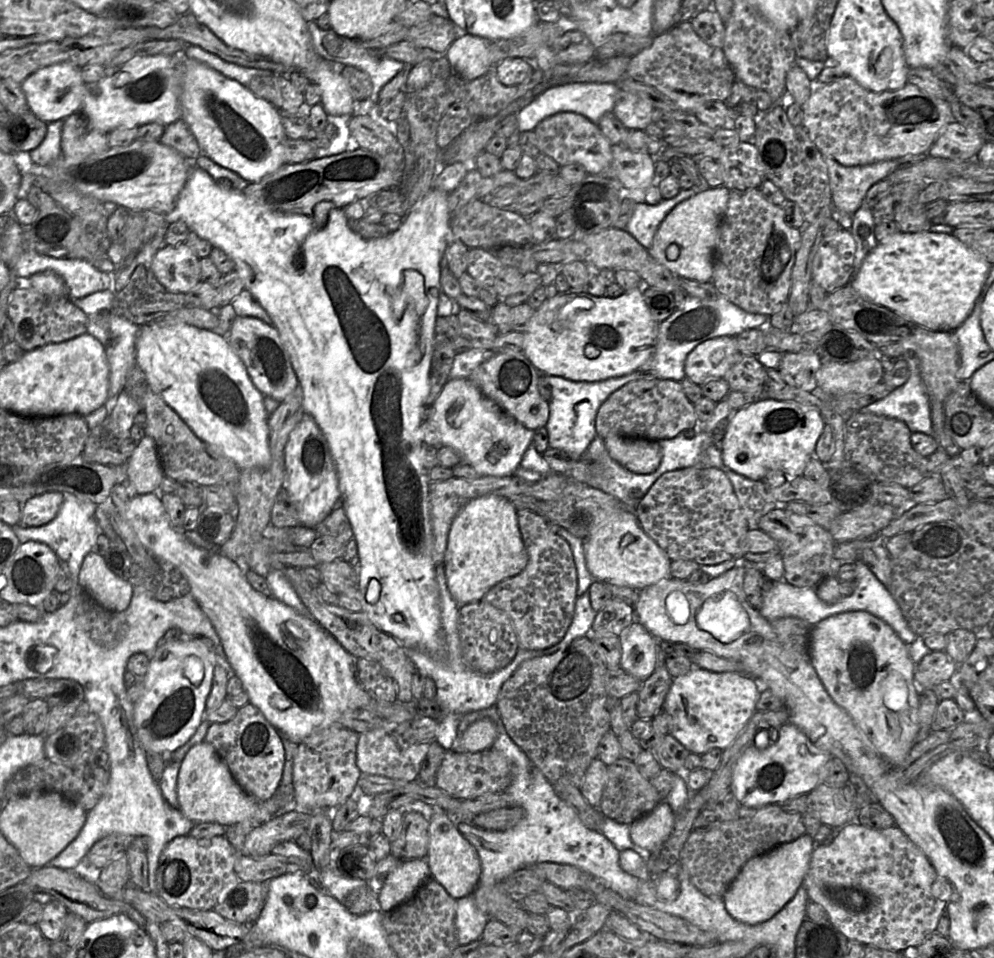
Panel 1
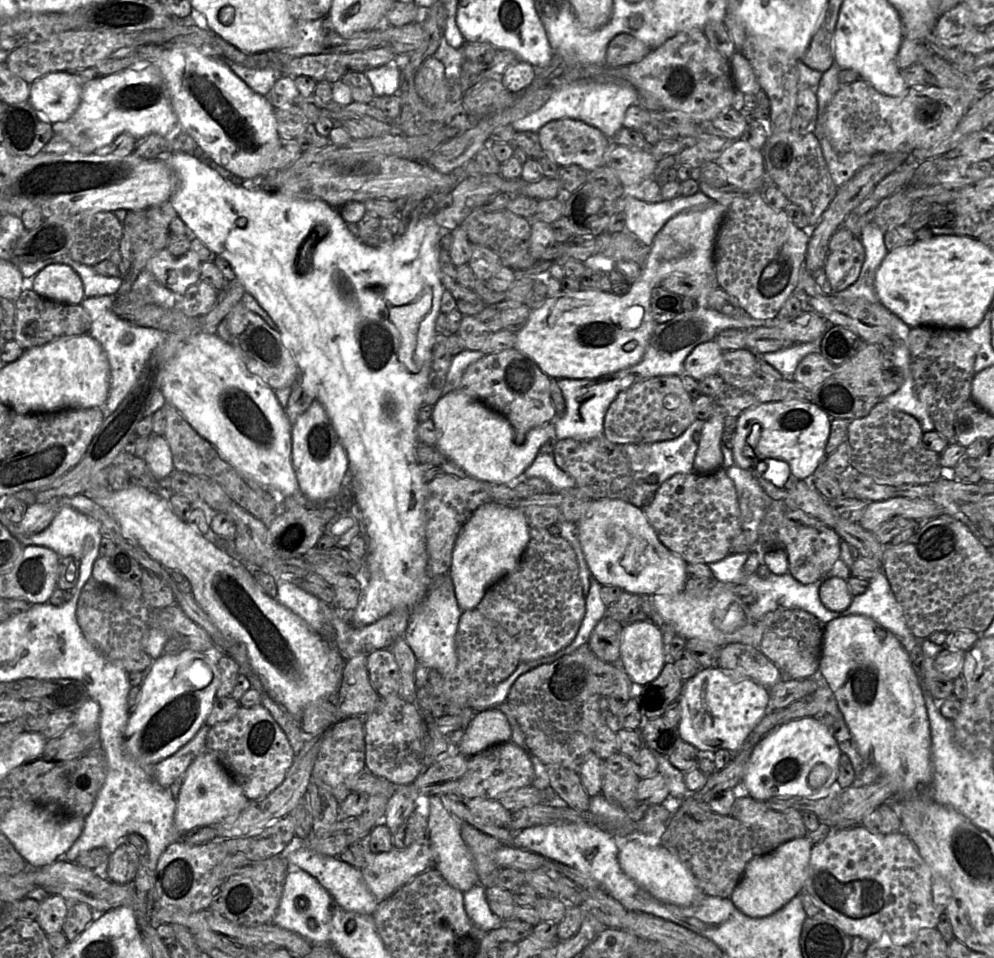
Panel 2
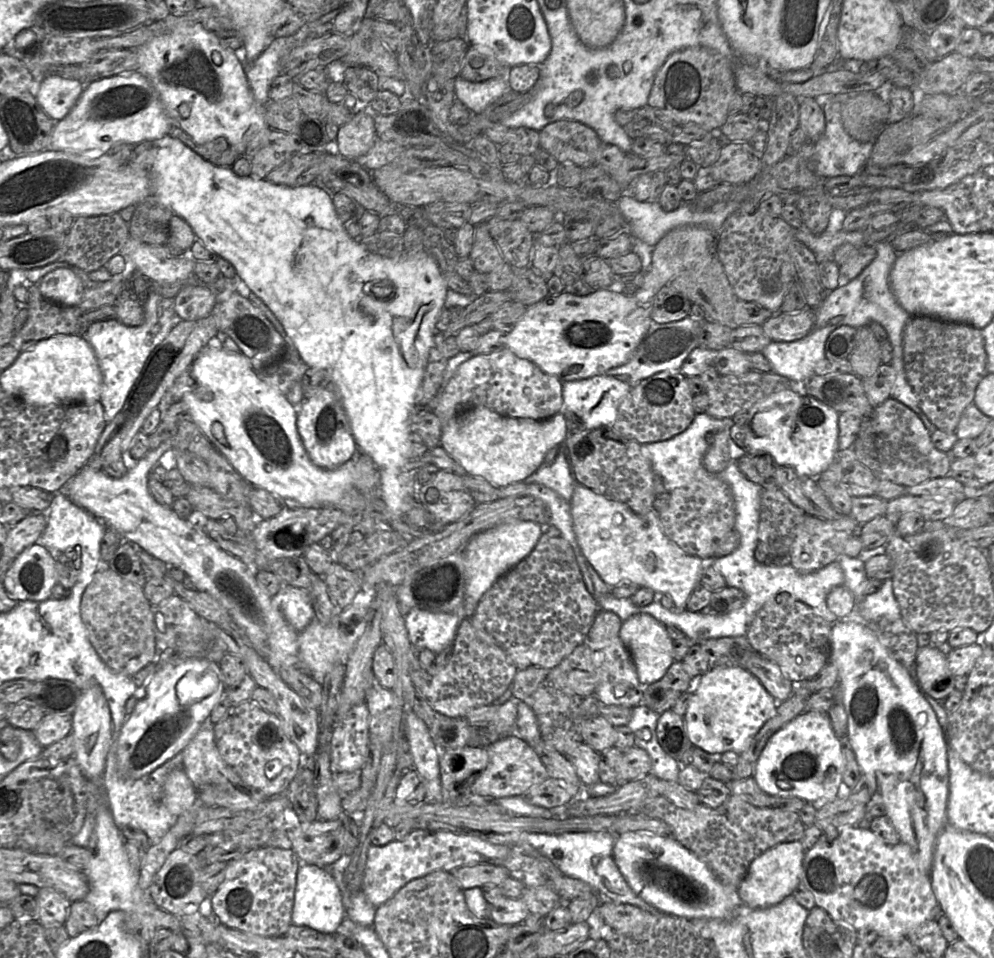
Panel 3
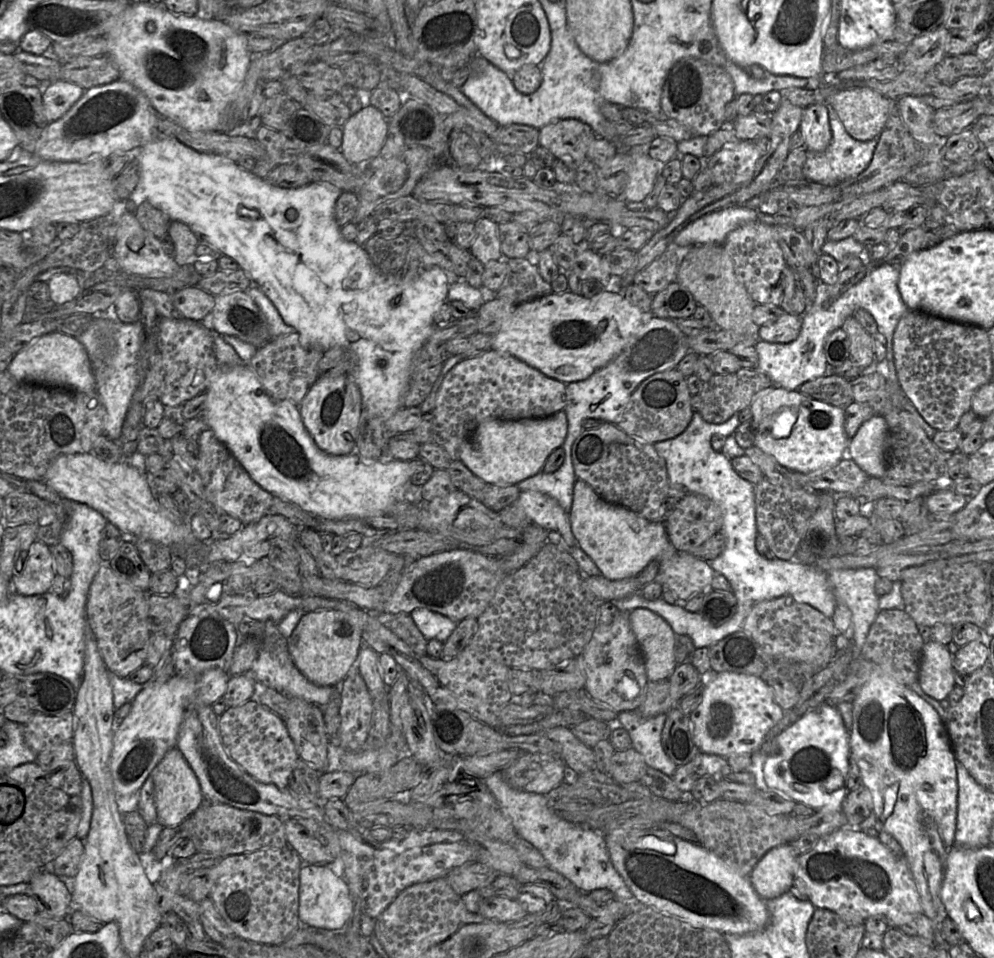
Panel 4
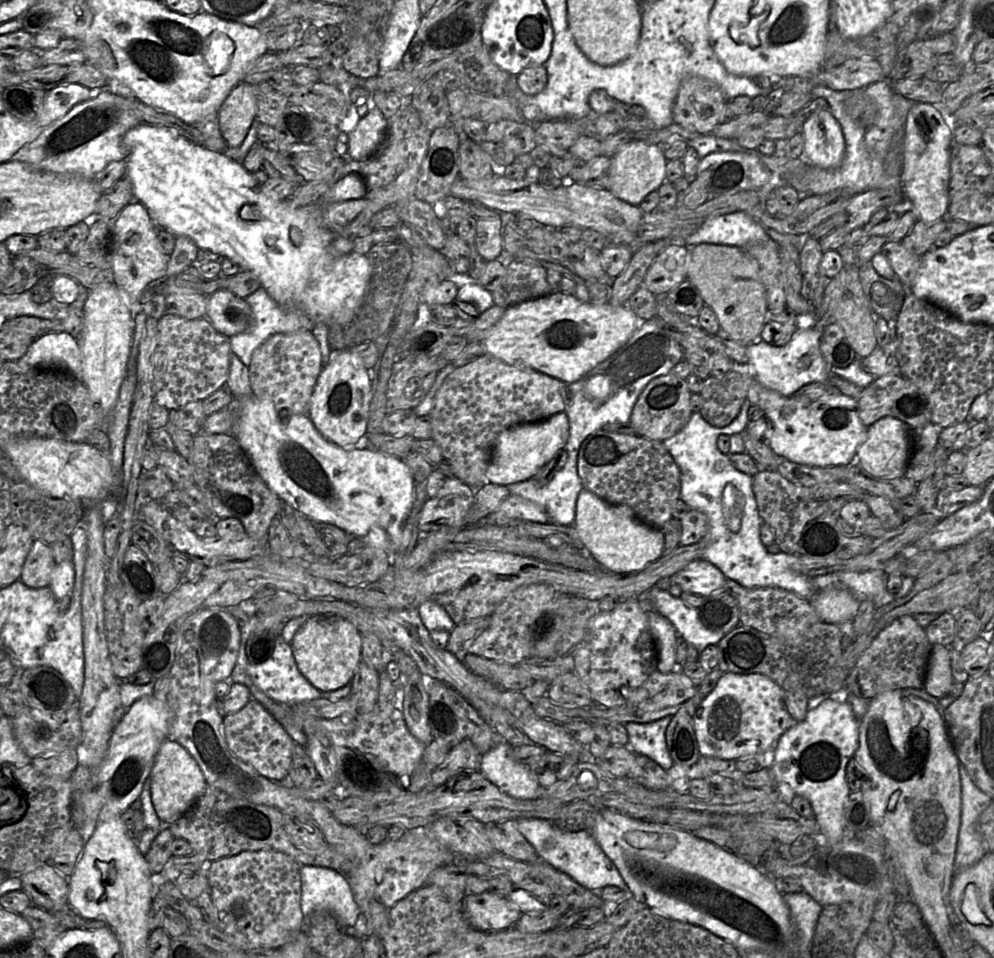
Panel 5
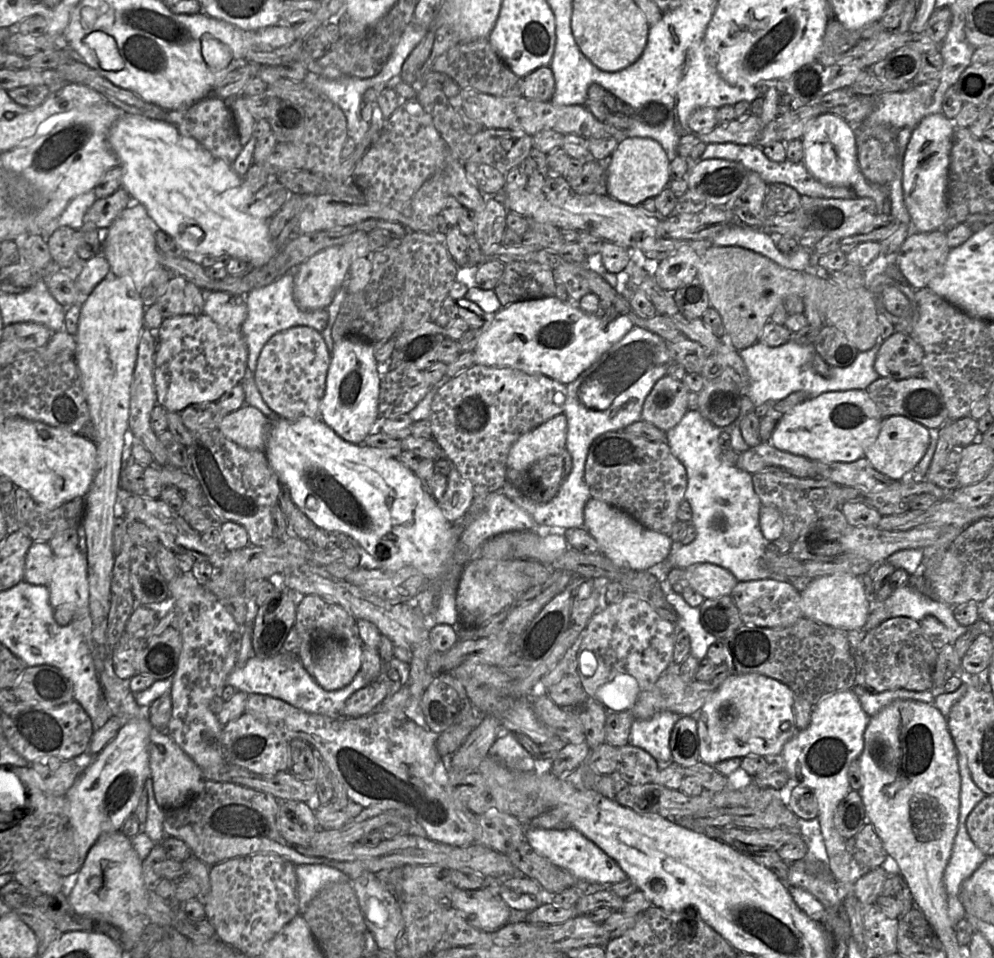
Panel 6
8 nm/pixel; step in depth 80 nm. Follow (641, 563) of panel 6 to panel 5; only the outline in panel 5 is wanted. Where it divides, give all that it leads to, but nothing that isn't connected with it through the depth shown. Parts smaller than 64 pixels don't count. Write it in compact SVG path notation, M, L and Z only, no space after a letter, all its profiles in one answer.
M586 488L577 497L573 526L586 552L614 574L641 571L663 555L665 538L662 528L645 523L628 506L609 503Z

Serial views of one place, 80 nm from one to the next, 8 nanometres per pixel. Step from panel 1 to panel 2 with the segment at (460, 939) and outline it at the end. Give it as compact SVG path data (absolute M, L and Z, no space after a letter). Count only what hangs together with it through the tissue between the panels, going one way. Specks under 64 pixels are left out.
M477 884L472 889L466 891L463 903L468 917L478 928L490 931L500 925L502 920L489 907L484 886Z

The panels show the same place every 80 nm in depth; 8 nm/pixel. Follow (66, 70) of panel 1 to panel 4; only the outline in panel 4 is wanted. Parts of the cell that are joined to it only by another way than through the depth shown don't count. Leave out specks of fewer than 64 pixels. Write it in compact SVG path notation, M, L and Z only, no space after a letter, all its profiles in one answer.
M65 80L41 85L43 106L50 122L60 119L84 94L85 89Z

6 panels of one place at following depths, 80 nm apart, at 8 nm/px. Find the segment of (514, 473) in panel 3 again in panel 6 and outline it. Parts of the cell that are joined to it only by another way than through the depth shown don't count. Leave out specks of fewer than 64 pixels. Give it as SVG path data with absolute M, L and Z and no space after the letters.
M558 414L521 435L510 447L508 471L522 471L534 462L555 455L566 446L567 419Z

